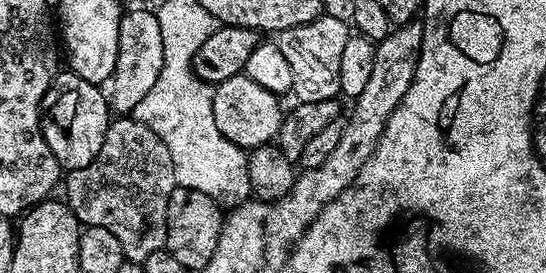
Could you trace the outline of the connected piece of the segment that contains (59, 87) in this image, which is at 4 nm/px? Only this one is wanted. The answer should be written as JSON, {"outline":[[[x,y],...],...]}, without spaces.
{"outline":[[[64,69],[52,83],[47,102],[50,107],[52,103],[52,123],[44,123],[44,136],[61,168],[75,169],[90,165],[94,157],[98,157],[108,132],[109,96],[97,84],[78,77],[70,69]]]}

